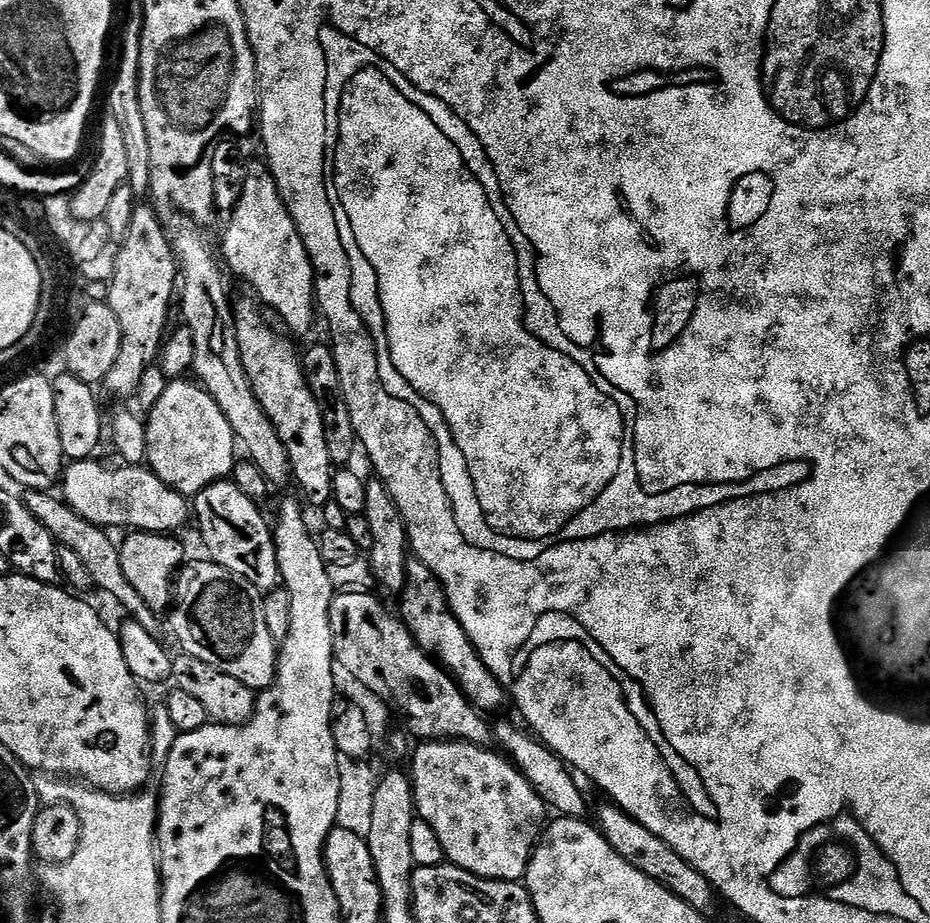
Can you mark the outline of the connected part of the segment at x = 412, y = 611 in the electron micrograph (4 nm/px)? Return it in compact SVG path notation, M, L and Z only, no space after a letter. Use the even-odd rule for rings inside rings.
M409 559L404 591L399 593L398 600L398 615L411 630L416 643L443 665L448 675L460 685L464 695L481 713L496 712L504 703L509 703L509 693L497 676L480 660L476 647L472 645L472 639L452 613L452 607L448 605L448 595L445 594L440 579L430 570L430 566L426 566L420 559Z

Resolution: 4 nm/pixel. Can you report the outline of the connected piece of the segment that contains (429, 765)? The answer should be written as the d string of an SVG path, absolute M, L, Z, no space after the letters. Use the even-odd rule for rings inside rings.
M453 738L424 740L417 744L420 745L416 753L415 748L411 753L410 767L412 788L416 792L416 810L419 819L434 826L447 863L457 864L459 868L492 880L523 881L528 864L532 861L532 851L540 843L550 816L549 809L534 786L516 769L511 759L505 758L499 751L491 752L491 747L483 744L470 744L467 740Z

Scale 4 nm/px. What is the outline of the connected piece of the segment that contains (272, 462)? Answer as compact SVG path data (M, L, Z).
M183 222L184 224L180 224L177 226L176 229L171 229L170 232L170 239L172 242L172 250L176 253L176 263L178 265L178 280L179 280L179 288L178 288L178 312L180 308L180 312L184 315L184 320L182 320L183 327L188 328L190 330L190 334L194 334L194 362L192 363L193 366L193 373L198 377L197 381L207 390L208 393L211 394L211 397L214 398L216 403L218 403L219 409L222 410L224 415L226 416L226 420L230 423L231 430L235 434L237 441L242 445L243 451L244 448L247 452L247 457L249 460L254 462L256 466L260 470L262 470L262 474L271 485L276 486L276 484L282 484L285 481L288 482L290 475L292 473L292 463L289 461L289 455L286 453L285 444L282 443L281 439L278 438L277 431L274 430L273 423L270 422L269 416L266 414L264 410L262 410L261 403L258 402L256 395L253 392L253 387L250 386L248 375L245 372L245 366L242 362L242 358L240 357L240 351L238 350L238 338L236 337L236 318L234 315L234 308L233 305L230 303L228 304L228 292L224 289L224 276L225 273L222 271L221 265L218 263L216 265L216 260L212 257L212 252L208 249L208 244L204 241L203 236L198 232L200 231L193 223L190 222Z

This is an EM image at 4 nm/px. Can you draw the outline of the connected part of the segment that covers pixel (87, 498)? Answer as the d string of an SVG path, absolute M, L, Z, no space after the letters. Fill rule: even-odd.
M99 459L74 460L65 467L62 473L63 499L68 501L73 510L82 514L90 522L99 524L105 529L124 528L123 530L139 530L141 532L179 533L179 528L190 520L190 504L181 492L176 492L162 478L153 474L151 468L141 465L121 463L120 468L112 464L99 464Z

